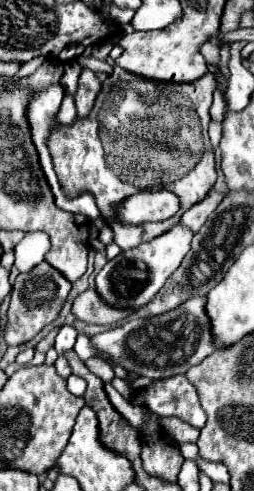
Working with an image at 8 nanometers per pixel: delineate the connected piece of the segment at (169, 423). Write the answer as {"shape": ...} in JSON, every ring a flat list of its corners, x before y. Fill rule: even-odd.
{"shape":[[167,417,167,419,161,419,161,425,163,425,163,431,169,437,173,437,177,443,197,443,197,439,199,439,199,431,187,423,183,423,181,419]]}

